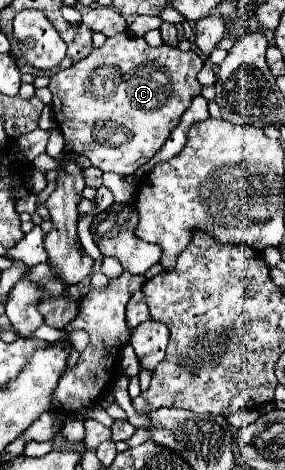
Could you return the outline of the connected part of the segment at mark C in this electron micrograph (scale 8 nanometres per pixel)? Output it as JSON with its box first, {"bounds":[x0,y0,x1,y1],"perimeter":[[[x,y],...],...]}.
{"bounds":[48,32,204,176],"perimeter":[[[128,32],[108,38],[84,60],[50,76],[48,88],[54,96],[52,108],[56,124],[64,132],[64,150],[74,150],[88,156],[92,166],[104,172],[116,172],[122,176],[134,174],[148,158],[152,158],[162,148],[172,128],[180,122],[182,114],[190,106],[192,98],[200,94],[202,86],[196,80],[196,74],[202,70],[202,66],[204,62],[192,50],[182,52],[176,46],[168,44],[152,48],[146,44],[144,38],[130,36]]]}

